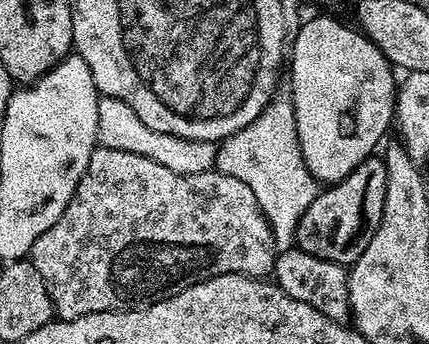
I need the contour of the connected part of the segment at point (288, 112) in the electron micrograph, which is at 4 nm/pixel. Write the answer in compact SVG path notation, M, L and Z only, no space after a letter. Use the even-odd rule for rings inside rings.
M278 90L255 122L217 144L215 168L231 178L237 178L251 190L251 194L255 194L255 202L259 202L259 210L269 223L277 251L286 252L294 247L293 235L299 226L299 218L303 218L303 210L315 202L319 181L305 165L295 126L293 97L288 91Z

